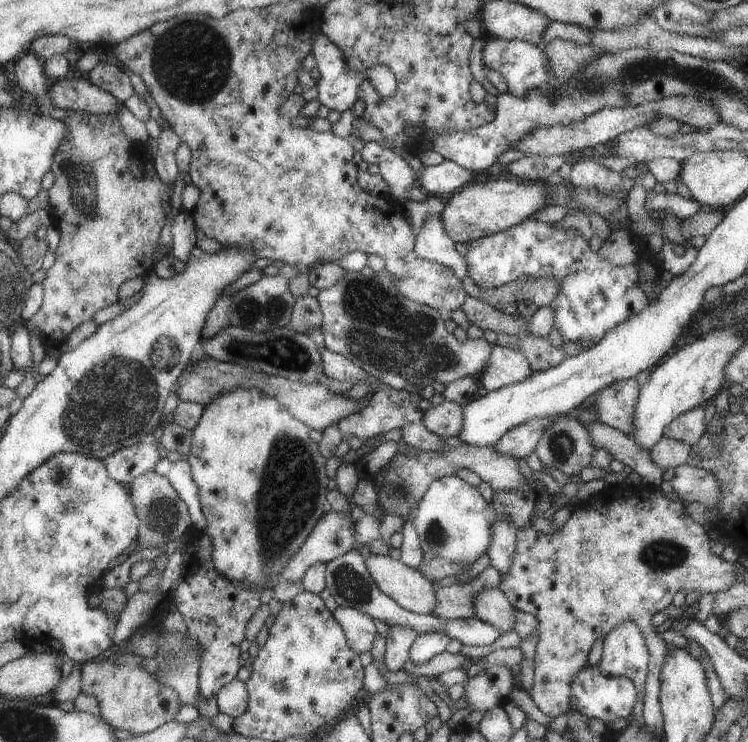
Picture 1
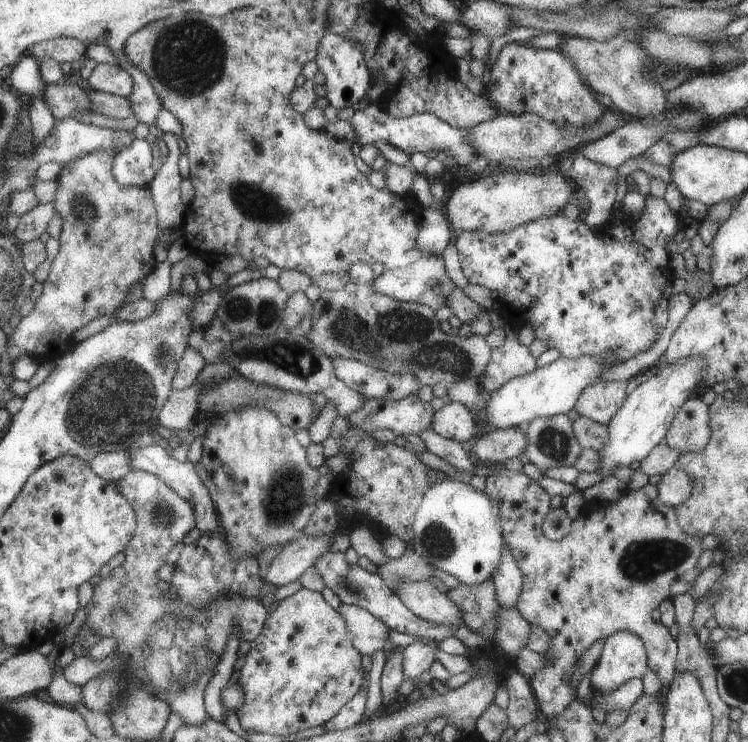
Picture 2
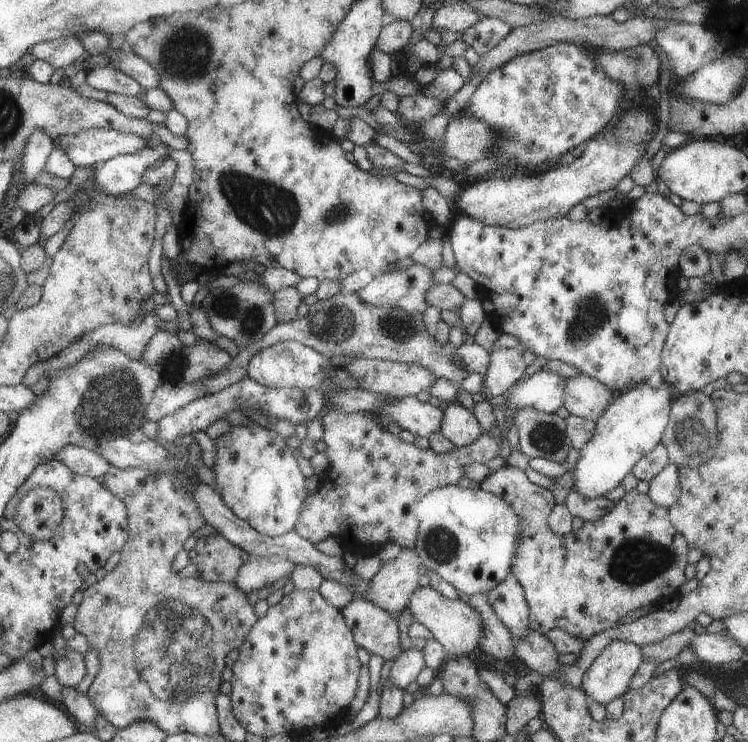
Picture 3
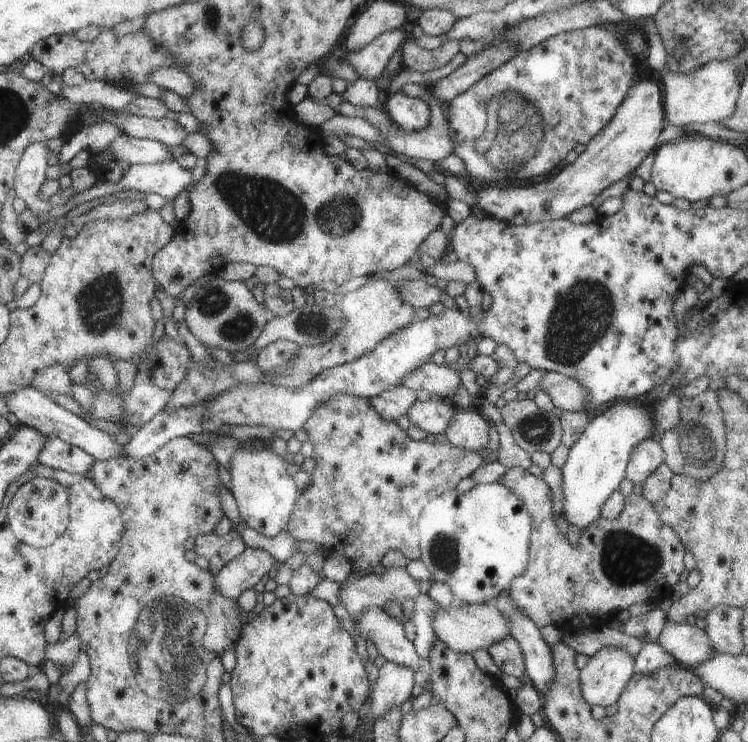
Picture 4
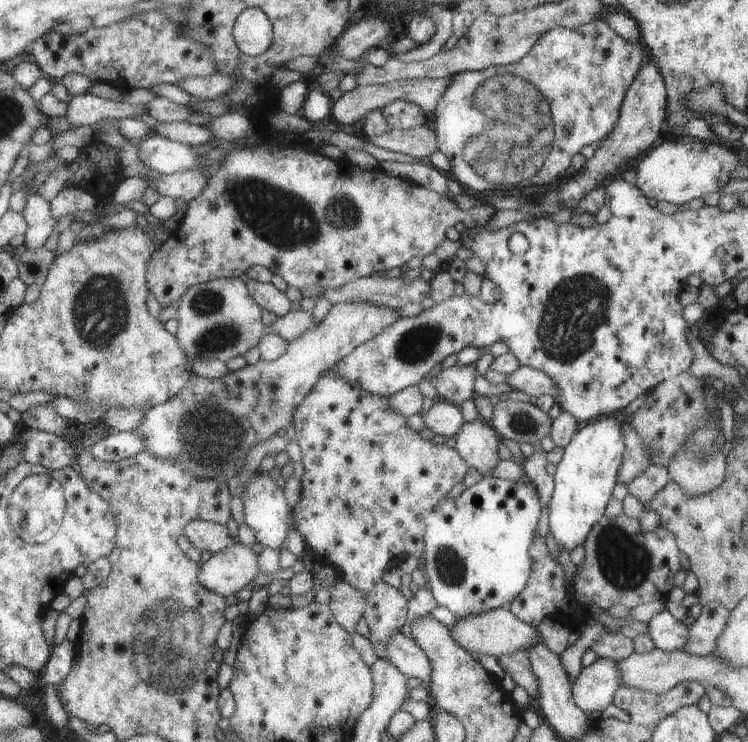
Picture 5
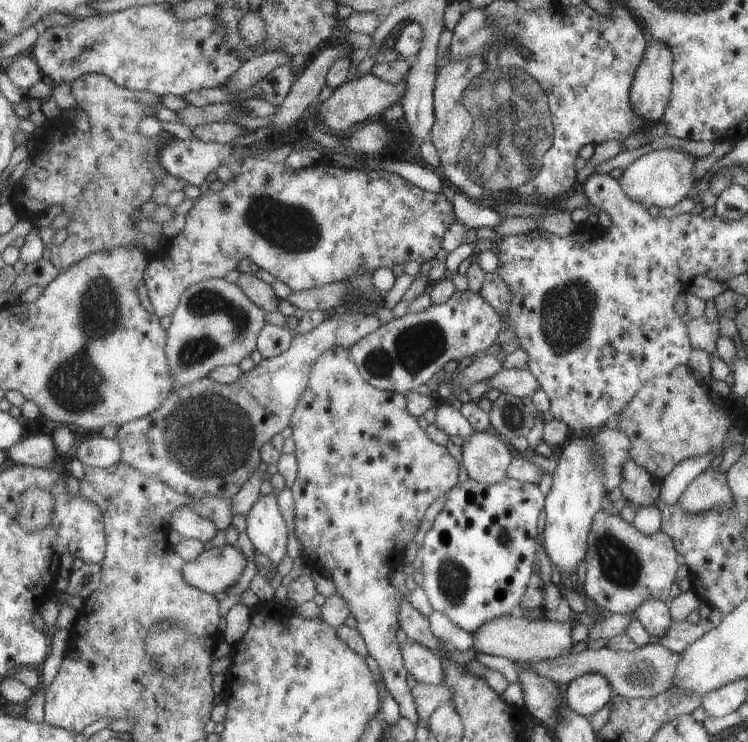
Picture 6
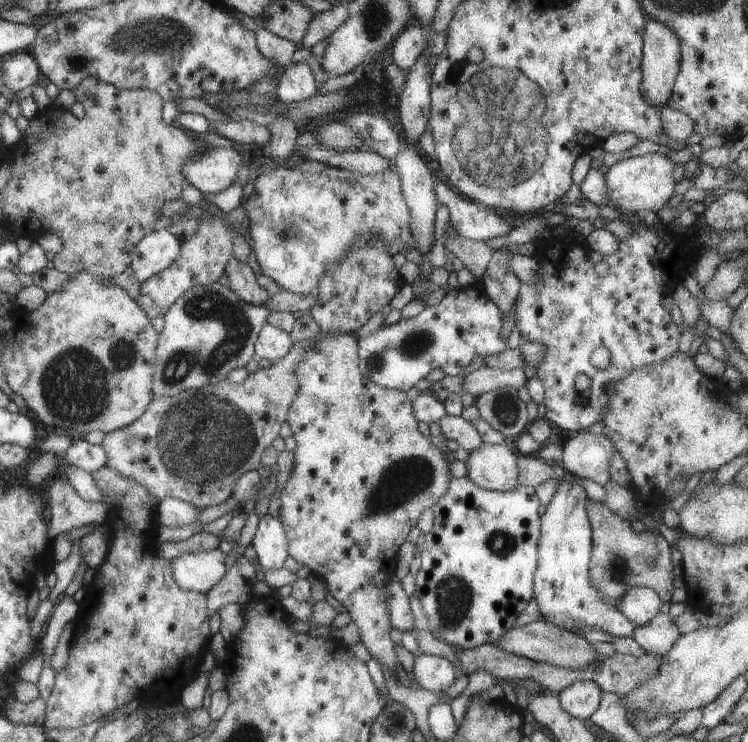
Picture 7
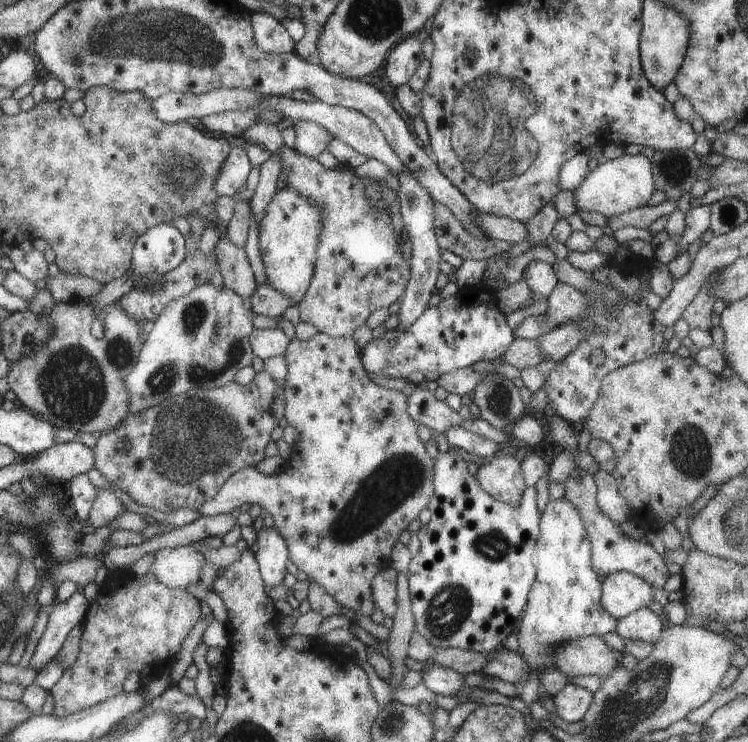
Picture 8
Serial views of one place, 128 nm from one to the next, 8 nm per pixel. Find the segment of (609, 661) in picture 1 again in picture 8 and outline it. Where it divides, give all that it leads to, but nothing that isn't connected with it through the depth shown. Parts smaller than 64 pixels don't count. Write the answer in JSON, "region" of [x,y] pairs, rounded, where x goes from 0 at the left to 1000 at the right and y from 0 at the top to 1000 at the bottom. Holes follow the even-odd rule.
{"region":[[[765,920],[755,922],[738,938],[745,965],[759,974],[778,970],[791,941],[793,935]]]}

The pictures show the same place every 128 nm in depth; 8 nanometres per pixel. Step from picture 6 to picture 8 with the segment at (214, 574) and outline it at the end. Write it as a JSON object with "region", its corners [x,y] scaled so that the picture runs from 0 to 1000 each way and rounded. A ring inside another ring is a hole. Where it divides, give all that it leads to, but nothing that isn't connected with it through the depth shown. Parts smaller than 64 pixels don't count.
{"region":[[[253,735],[215,739],[207,744],[207,755],[198,765],[222,791],[267,790],[266,772],[278,756]]]}

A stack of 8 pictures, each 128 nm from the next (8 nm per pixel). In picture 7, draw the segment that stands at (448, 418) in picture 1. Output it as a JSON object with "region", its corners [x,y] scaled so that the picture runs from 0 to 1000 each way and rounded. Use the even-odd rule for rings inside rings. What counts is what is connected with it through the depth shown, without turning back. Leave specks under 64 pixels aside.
{"region":[[[643,597],[626,608],[624,642],[651,660],[679,662],[690,652],[691,617],[675,598]]]}

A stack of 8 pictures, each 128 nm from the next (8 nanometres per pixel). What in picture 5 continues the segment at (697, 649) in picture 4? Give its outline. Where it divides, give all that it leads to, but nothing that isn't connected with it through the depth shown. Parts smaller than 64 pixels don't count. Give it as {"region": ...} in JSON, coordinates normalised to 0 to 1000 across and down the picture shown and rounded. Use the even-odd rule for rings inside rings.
{"region":[[[893,823],[876,827],[864,838],[866,858],[876,872],[888,877],[912,876],[920,861],[920,846]]]}

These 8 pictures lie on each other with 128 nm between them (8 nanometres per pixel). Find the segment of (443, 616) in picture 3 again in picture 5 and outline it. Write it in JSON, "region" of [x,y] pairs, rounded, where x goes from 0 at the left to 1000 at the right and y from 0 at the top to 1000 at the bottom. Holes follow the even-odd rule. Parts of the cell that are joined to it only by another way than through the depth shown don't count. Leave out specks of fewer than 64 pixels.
{"region":[[[666,817],[664,819],[646,823],[643,827],[626,827],[612,834],[608,833],[606,844],[599,846],[599,850],[616,873],[627,879],[638,879],[638,881],[643,880],[660,885],[691,875],[703,876],[705,872],[725,865],[715,845],[693,834],[675,817]]]}

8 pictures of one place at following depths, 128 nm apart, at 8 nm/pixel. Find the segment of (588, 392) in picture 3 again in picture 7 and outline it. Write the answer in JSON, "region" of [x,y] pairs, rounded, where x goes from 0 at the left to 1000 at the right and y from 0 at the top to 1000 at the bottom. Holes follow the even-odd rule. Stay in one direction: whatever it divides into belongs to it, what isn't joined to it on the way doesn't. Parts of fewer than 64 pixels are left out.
{"region":[[[640,495],[622,507],[618,528],[627,528],[636,536],[642,531],[666,523],[687,523],[691,527],[703,515],[705,509],[697,495],[679,500]]]}

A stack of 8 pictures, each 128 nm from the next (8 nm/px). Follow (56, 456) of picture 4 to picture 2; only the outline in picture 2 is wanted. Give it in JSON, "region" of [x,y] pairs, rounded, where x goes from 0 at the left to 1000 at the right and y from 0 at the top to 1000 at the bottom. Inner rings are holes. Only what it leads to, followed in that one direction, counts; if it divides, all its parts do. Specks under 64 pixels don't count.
{"region":[[[172,605],[128,612],[116,625],[127,639],[152,652],[176,635]]]}

